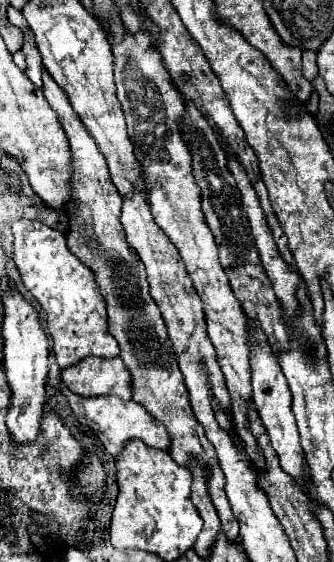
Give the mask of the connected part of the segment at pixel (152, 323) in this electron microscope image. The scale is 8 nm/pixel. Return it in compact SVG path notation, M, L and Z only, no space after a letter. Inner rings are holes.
M43 72L43 96L51 104L51 108L57 112L59 122L69 138L71 154L73 154L73 182L71 182L71 206L69 206L69 234L67 244L69 250L93 270L95 282L99 286L99 292L103 294L107 302L107 316L109 316L109 330L119 342L121 358L131 374L131 392L133 400L143 404L147 412L151 412L157 420L161 420L169 432L171 446L169 456L179 464L187 466L195 462L197 466L207 470L207 488L211 502L219 514L223 534L229 542L239 544L239 522L235 520L227 494L223 490L225 480L223 472L217 464L217 456L213 450L213 444L207 440L203 426L195 420L187 388L183 384L183 376L175 362L175 352L171 348L171 342L167 338L167 328L163 324L161 312L149 296L149 284L147 274L143 268L143 262L139 256L135 256L135 250L127 244L125 232L121 226L121 196L115 188L115 184L109 178L107 162L103 160L103 154L99 152L97 144L87 136L87 130L83 130L83 124L75 112L71 112L71 104L67 104L67 96L59 92L59 86Z

